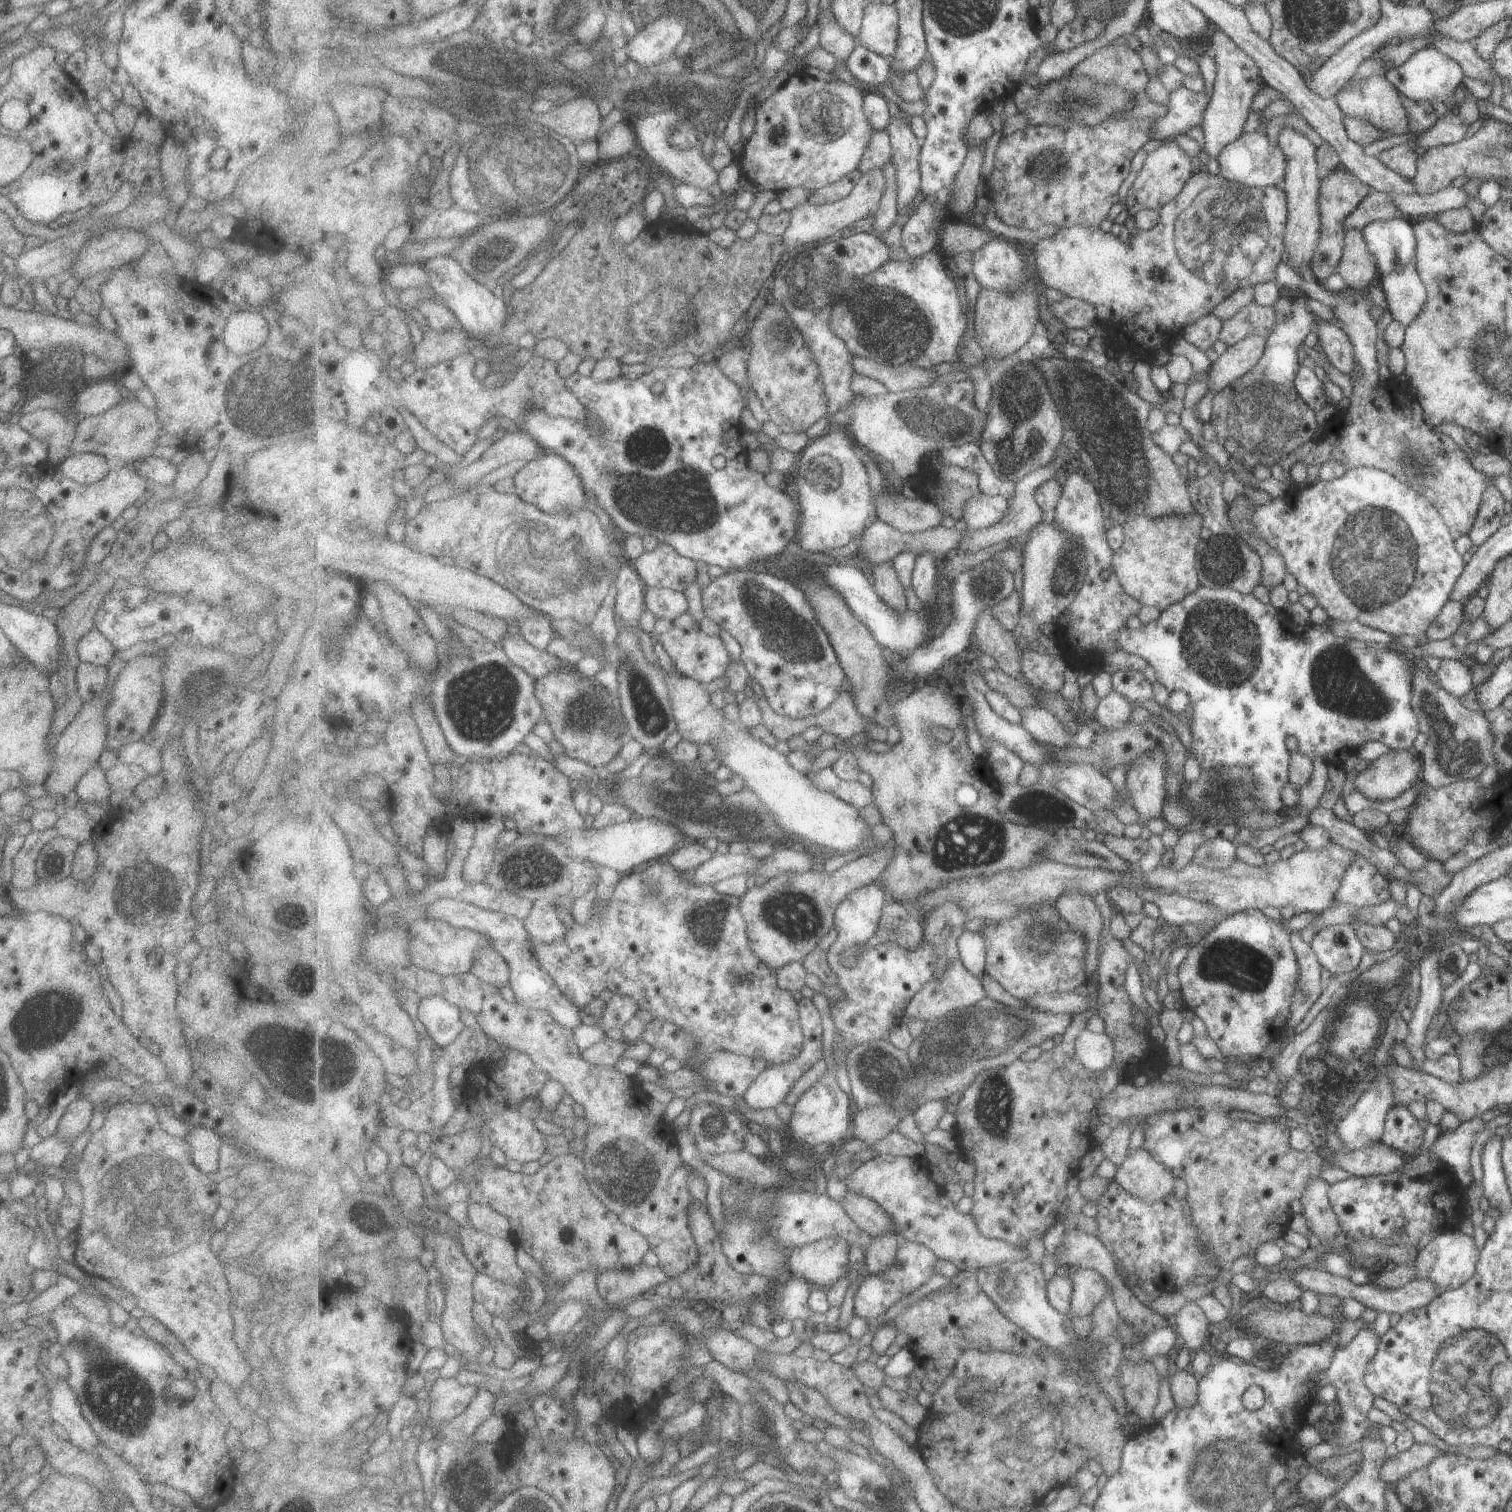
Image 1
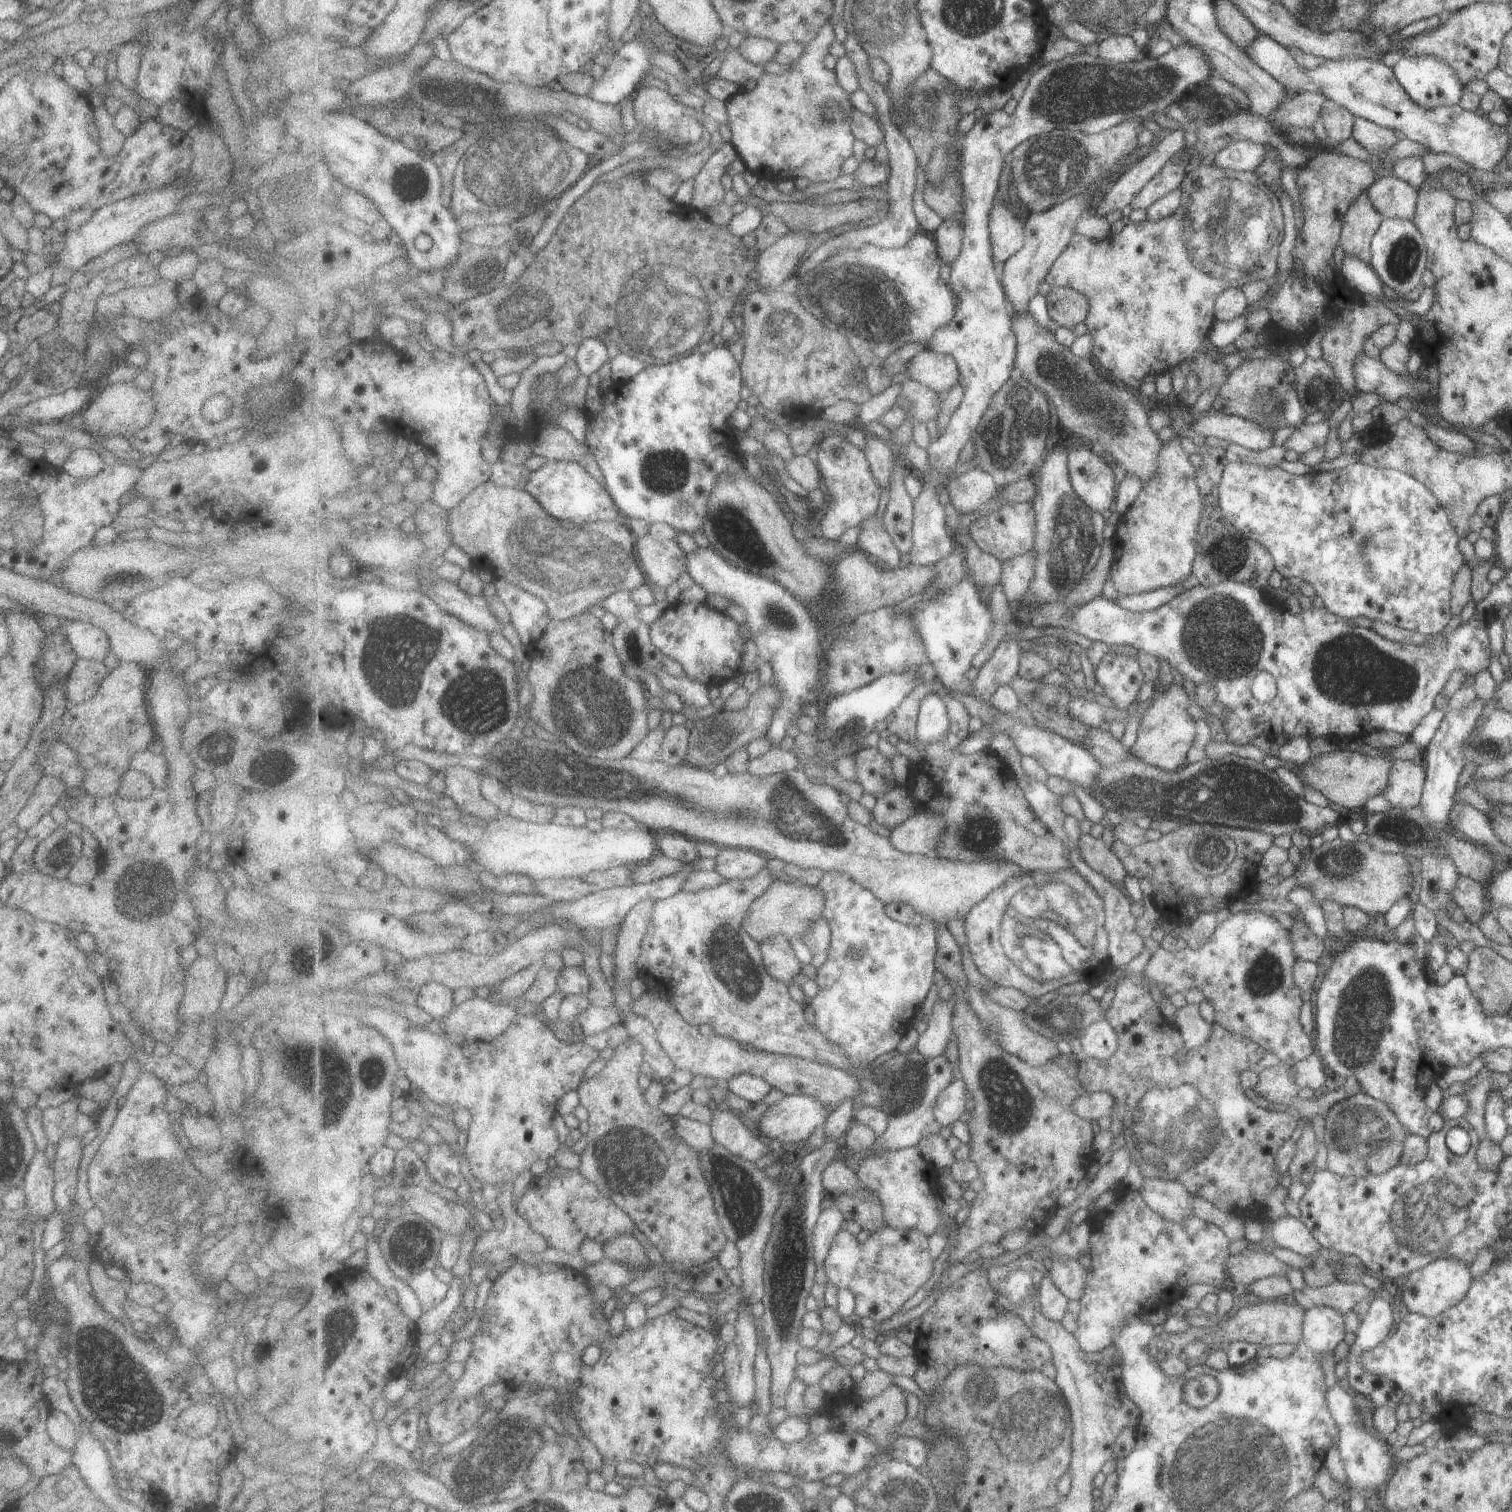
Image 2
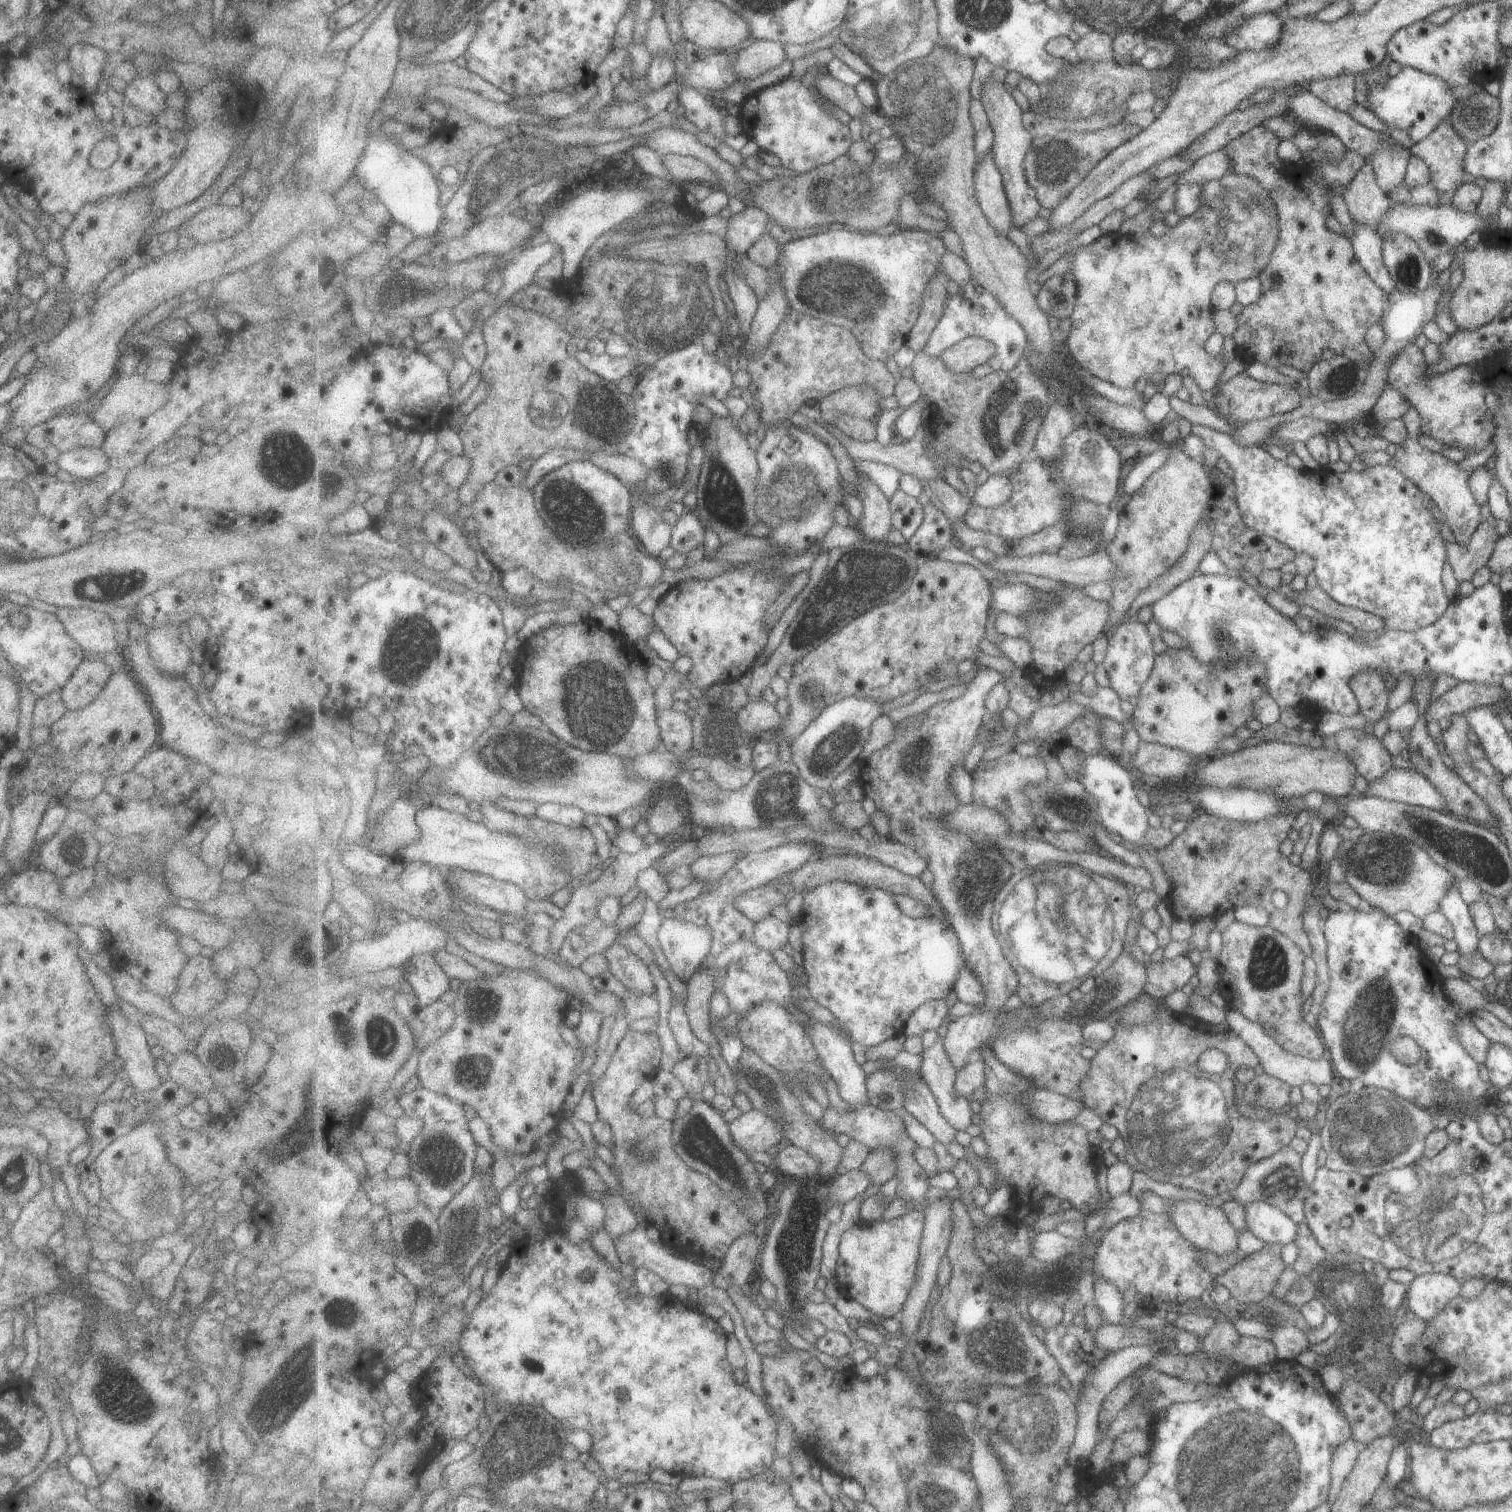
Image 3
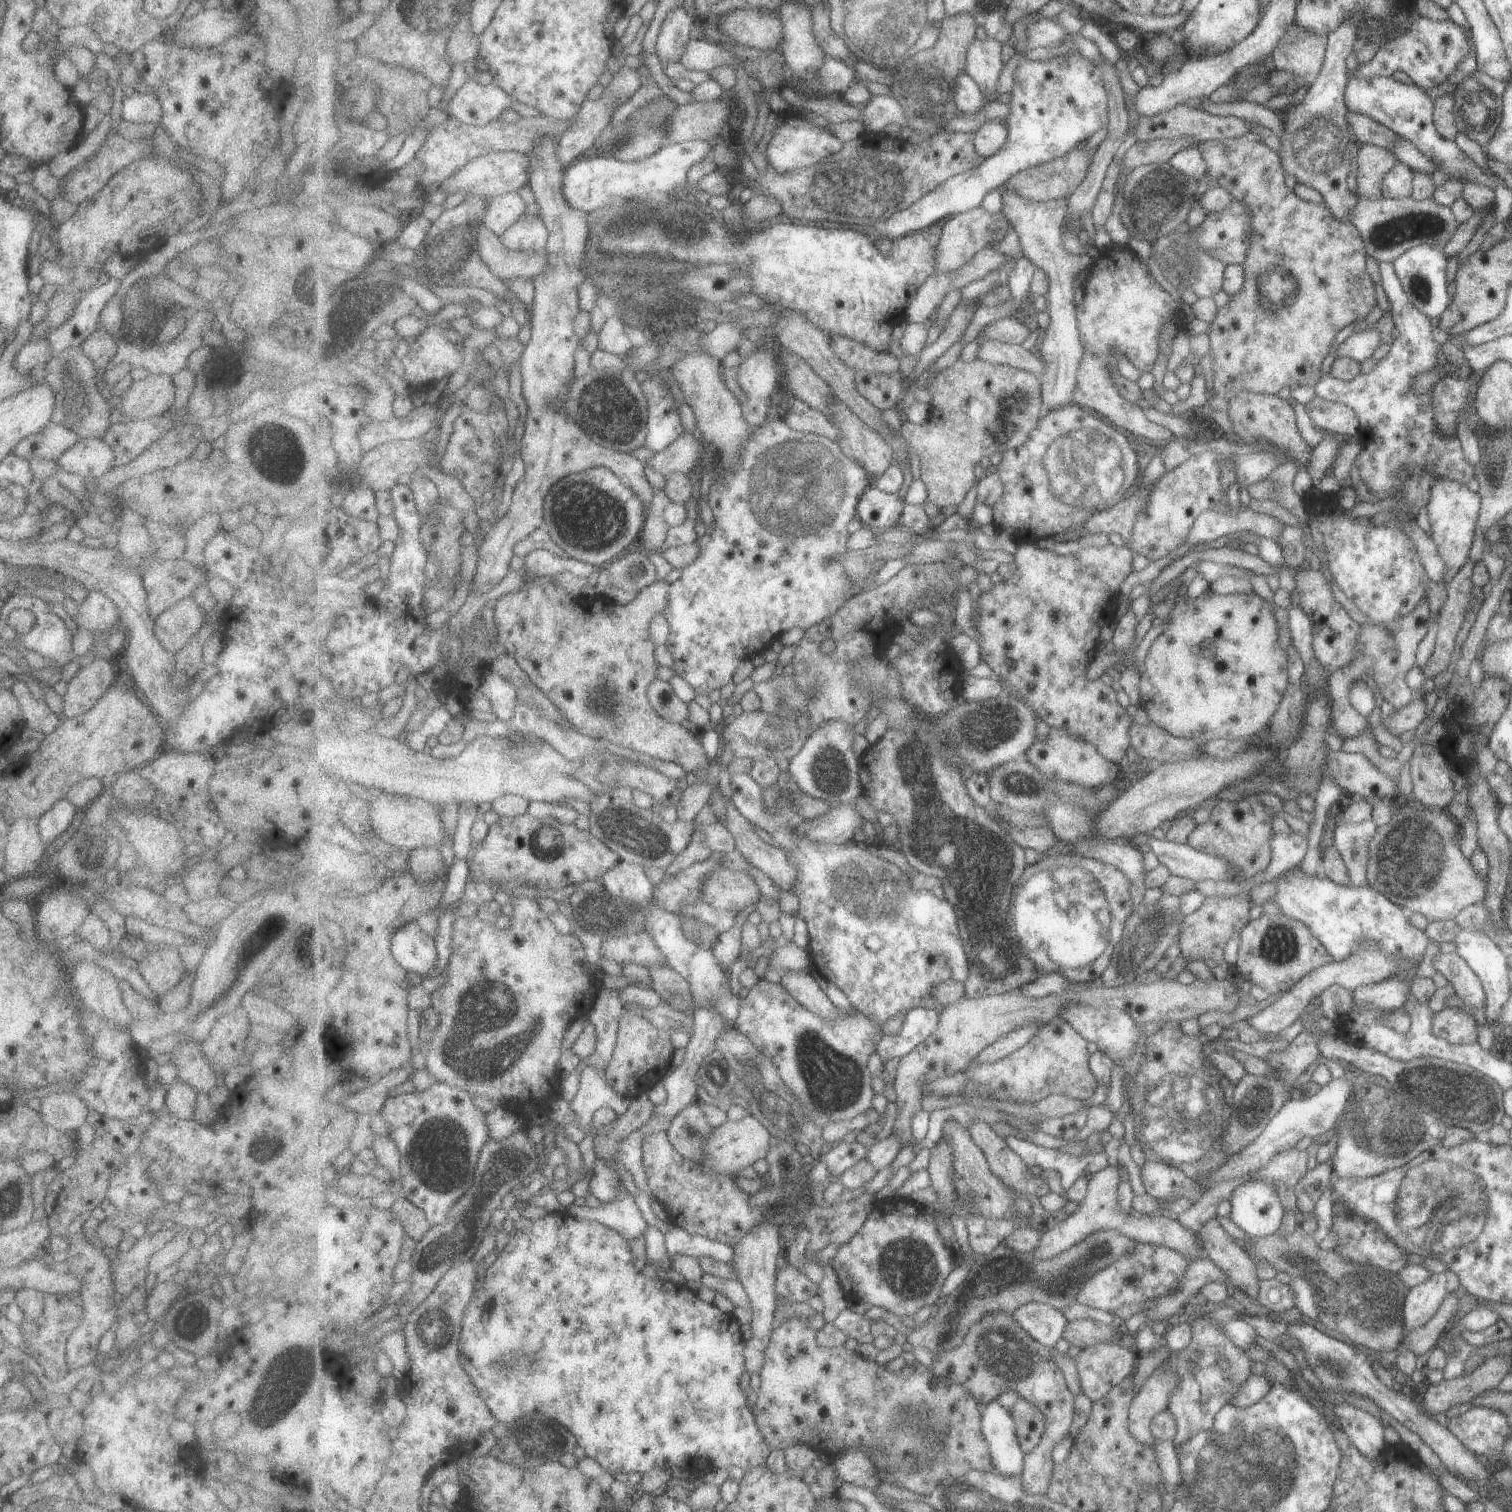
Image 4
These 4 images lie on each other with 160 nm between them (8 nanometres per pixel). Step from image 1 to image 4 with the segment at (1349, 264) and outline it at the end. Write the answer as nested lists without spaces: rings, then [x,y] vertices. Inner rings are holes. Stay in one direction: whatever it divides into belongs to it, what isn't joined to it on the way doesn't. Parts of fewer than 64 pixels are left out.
[[[1363,145],[1358,150],[1357,158],[1358,199],[1382,199],[1382,183],[1386,173],[1399,162],[1393,152],[1386,147]]]

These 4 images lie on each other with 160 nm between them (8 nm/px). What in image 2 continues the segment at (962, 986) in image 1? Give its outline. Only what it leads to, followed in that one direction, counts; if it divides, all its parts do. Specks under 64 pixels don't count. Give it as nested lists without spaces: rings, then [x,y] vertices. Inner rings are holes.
[[[970,984],[966,988],[966,994],[968,994],[968,1002],[972,1004],[972,1008],[976,1010],[976,1014],[981,1017],[981,1020],[990,1022],[990,1024],[996,1024],[996,1027],[999,1027],[999,1041],[1005,1046],[1007,1052],[1014,1053],[1033,1066],[1050,1064],[1050,1060],[1054,1062],[1054,1058],[1058,1058],[1062,1054],[1062,1050],[1058,1048],[1058,1042],[1054,1042],[1054,1040],[1050,1040],[1050,1038],[1046,1038],[1046,1036],[1042,1036],[1042,1034],[1036,1032],[1034,1030],[1035,1024],[1029,1030],[1025,1027],[1022,1021],[1024,1020],[1024,1011],[1014,1010],[998,1004],[994,998],[990,998],[990,994],[986,994],[984,988],[977,984]]]

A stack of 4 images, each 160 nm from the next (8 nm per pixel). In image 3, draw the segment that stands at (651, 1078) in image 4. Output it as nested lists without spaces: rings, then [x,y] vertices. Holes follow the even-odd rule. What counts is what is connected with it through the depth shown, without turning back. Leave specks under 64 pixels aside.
[[[628,1031],[627,1035],[618,1044],[616,1054],[612,1056],[610,1068],[606,1070],[604,1078],[595,1084],[592,1089],[600,1120],[609,1125],[612,1131],[613,1148],[610,1153],[613,1157],[613,1164],[609,1165],[610,1171],[617,1176],[617,1181],[624,1190],[629,1191],[637,1198],[642,1210],[646,1214],[649,1226],[657,1226],[664,1234],[664,1241],[676,1245],[693,1244],[691,1253],[705,1253],[720,1260],[728,1256],[730,1246],[743,1235],[755,1230],[755,1225],[743,1220],[742,1210],[732,1202],[726,1192],[720,1190],[717,1182],[713,1182],[705,1173],[691,1168],[680,1154],[675,1150],[673,1134],[675,1122],[656,1116],[650,1120],[644,1120],[637,1109],[631,1106],[632,1096],[646,1080],[650,1080],[657,1068],[663,1066],[666,1056],[662,1048],[662,1040],[656,1033]]]

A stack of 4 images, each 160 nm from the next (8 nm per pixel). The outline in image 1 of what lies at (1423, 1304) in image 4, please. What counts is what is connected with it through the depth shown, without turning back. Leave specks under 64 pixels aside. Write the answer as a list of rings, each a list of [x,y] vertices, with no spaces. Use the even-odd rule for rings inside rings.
[[[1458,1227],[1444,1229],[1430,1240],[1424,1248],[1419,1250],[1416,1260],[1416,1279],[1430,1280],[1438,1286],[1438,1292],[1453,1290],[1463,1286],[1472,1276],[1480,1261],[1480,1250],[1474,1244],[1474,1238],[1461,1232]]]

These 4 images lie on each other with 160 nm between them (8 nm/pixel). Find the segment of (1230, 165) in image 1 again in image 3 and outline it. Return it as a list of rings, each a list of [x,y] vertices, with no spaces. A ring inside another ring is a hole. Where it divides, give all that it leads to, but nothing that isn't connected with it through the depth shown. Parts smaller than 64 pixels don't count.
[[[1222,150],[1206,154],[1192,164],[1188,170],[1178,174],[1178,185],[1208,185],[1210,181],[1219,180],[1229,171],[1229,162],[1230,156],[1226,156],[1226,152]]]

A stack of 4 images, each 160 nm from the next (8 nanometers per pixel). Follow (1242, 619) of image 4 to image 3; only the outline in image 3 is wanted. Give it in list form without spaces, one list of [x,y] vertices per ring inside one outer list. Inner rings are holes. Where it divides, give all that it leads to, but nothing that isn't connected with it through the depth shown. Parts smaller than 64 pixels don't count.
[[[1170,648],[1156,655],[1150,676],[1138,692],[1140,700],[1134,710],[1134,729],[1142,743],[1178,748],[1198,758],[1215,757],[1218,754],[1218,744],[1235,735],[1236,730],[1252,720],[1252,702],[1266,692],[1265,684],[1262,682],[1264,682],[1264,668],[1256,660],[1252,660],[1252,664],[1250,660],[1202,664],[1188,648],[1180,648],[1180,650]]]

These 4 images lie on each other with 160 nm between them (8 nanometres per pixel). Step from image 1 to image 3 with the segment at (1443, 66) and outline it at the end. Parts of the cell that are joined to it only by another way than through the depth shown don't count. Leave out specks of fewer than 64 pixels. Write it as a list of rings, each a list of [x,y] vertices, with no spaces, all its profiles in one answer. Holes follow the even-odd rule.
[[[1406,66],[1390,78],[1388,87],[1382,84],[1380,92],[1370,90],[1367,97],[1368,110],[1373,111],[1382,122],[1390,124],[1392,128],[1406,130],[1414,145],[1427,138],[1440,122],[1445,121],[1456,104],[1451,87],[1442,78]]]

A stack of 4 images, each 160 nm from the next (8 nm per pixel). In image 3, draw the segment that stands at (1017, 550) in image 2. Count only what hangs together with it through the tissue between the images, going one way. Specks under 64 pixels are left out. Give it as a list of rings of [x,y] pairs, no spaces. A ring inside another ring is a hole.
[[[1090,418],[1078,423],[1076,430],[1066,440],[1066,458],[1060,462],[1046,462],[1037,456],[1031,457],[1022,467],[1013,470],[1011,480],[1016,488],[1014,496],[998,507],[974,505],[966,518],[967,525],[974,530],[998,536],[1009,544],[1059,524],[1078,498],[1088,498],[1106,509],[1113,508],[1119,498],[1118,485],[1124,458],[1120,458],[1118,446],[1108,440],[1112,434]],[[1070,494],[1076,494],[1076,498],[1070,500]]]

